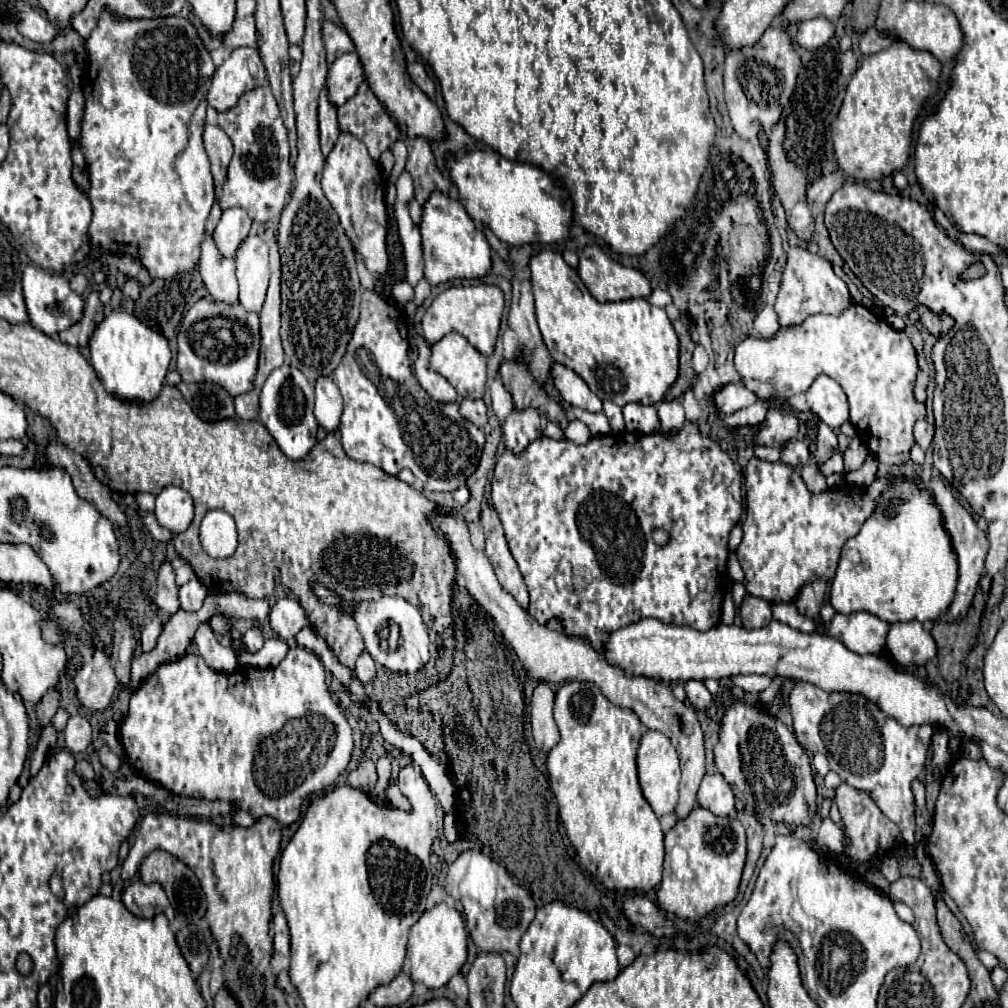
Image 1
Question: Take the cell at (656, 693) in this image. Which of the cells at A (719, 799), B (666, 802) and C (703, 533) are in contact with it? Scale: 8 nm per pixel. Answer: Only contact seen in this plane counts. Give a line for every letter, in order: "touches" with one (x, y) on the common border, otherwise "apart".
A: touches (698, 790)
B: touches (678, 762)
C: touches (581, 639)

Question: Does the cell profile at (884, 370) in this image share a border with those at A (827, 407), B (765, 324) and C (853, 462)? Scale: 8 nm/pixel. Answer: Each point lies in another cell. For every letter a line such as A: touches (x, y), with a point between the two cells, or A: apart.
A: touches (836, 382)
B: touches (770, 335)
C: touches (864, 443)

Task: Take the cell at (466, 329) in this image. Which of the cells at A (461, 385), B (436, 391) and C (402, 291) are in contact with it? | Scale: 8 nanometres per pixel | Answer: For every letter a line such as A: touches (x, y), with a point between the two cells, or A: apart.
A: touches (466, 338)
B: touches (424, 338)
C: apart

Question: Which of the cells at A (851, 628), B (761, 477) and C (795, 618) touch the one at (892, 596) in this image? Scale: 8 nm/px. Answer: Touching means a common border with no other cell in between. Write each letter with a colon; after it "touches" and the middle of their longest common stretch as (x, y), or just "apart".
A: touches (865, 611)
B: touches (860, 528)
C: apart

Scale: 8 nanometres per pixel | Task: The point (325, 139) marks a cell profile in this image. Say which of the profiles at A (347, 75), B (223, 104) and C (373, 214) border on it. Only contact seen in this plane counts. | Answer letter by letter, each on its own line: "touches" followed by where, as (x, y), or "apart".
A: touches (328, 99)
B: apart
C: touches (334, 145)

